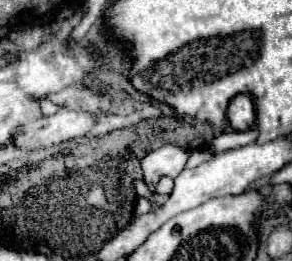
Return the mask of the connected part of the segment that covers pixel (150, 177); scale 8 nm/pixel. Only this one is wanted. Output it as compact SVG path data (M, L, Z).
M163 145L155 151L149 151L149 155L145 155L145 159L141 159L145 185L149 189L155 189L163 175L175 179L183 171L187 157L189 157L189 151L181 149L177 145Z

